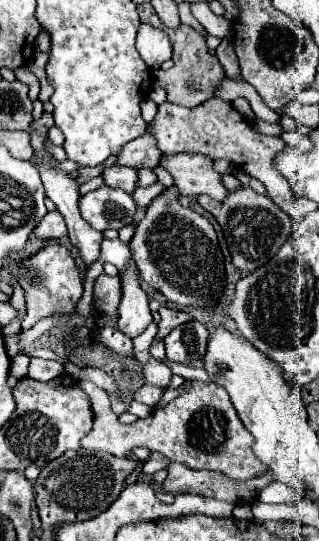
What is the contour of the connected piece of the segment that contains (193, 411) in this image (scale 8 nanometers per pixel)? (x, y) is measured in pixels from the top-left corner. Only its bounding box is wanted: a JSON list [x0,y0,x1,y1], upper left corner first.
[80,381,266,479]

